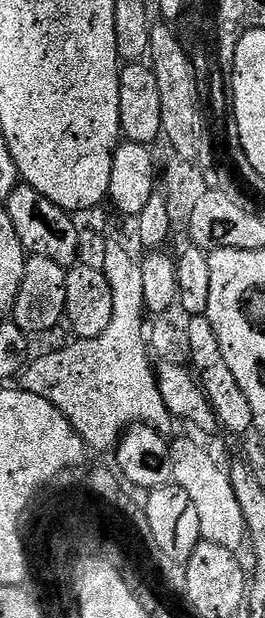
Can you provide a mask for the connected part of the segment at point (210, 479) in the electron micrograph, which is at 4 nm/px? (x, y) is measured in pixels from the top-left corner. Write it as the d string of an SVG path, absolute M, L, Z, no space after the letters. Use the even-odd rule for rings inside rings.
M188 437L169 445L169 461L172 465L172 480L177 487L184 489L194 503L198 515L201 539L232 551L239 551L242 538L245 539L244 515L238 506L229 473L209 459Z

